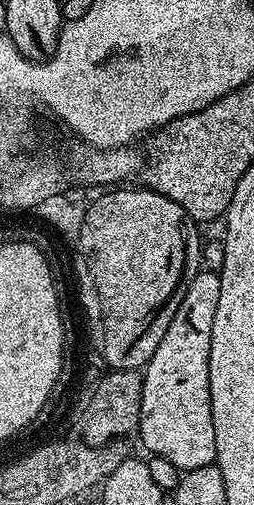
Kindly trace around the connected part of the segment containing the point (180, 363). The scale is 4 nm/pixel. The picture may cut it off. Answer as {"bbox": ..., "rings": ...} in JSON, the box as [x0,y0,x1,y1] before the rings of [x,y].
{"bbox":[140,270,221,472],"rings":[[[206,270],[198,271],[187,286],[187,294],[183,294],[183,302],[179,302],[179,310],[175,310],[175,318],[171,318],[171,326],[167,326],[167,334],[163,334],[163,342],[155,350],[155,354],[143,369],[143,394],[141,395],[141,438],[140,443],[146,444],[152,455],[167,458],[167,462],[175,462],[185,472],[195,470],[199,466],[207,466],[217,459],[215,450],[215,422],[211,418],[211,390],[209,389],[209,359],[211,358],[211,326],[215,322],[215,310],[219,306],[219,286],[221,278],[218,273]]]}

